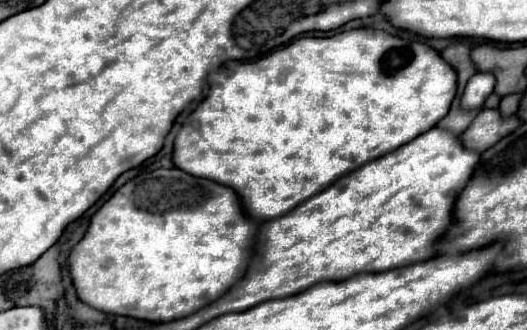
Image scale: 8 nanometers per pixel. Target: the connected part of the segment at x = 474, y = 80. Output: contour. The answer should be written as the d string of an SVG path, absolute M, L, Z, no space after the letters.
M477 72L469 78L463 98L461 98L461 106L463 108L481 108L485 98L493 92L495 88L495 76L489 72Z

